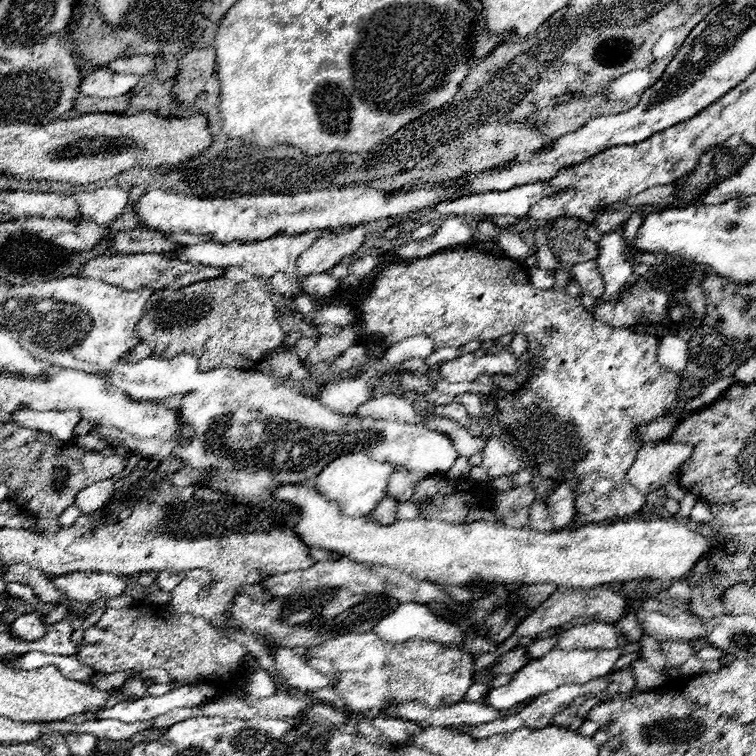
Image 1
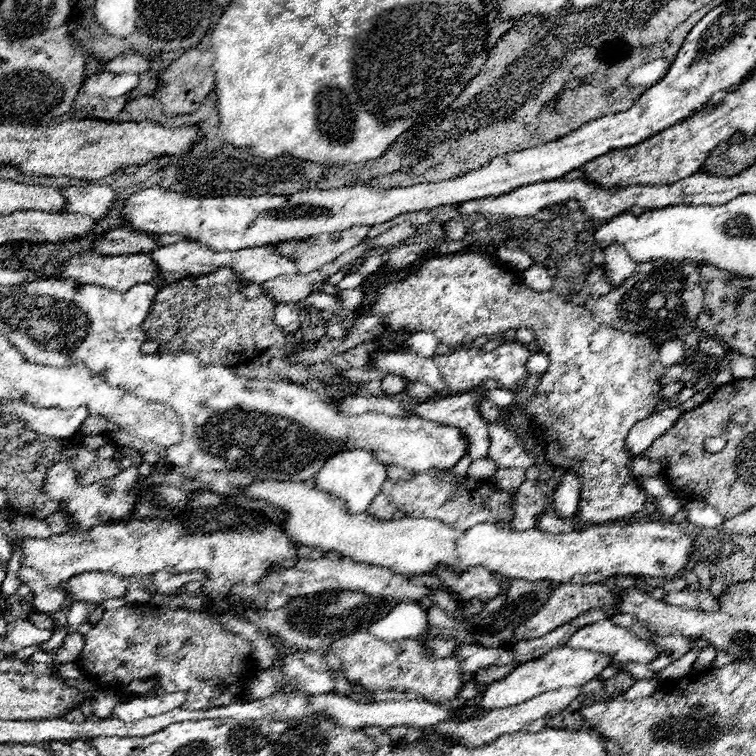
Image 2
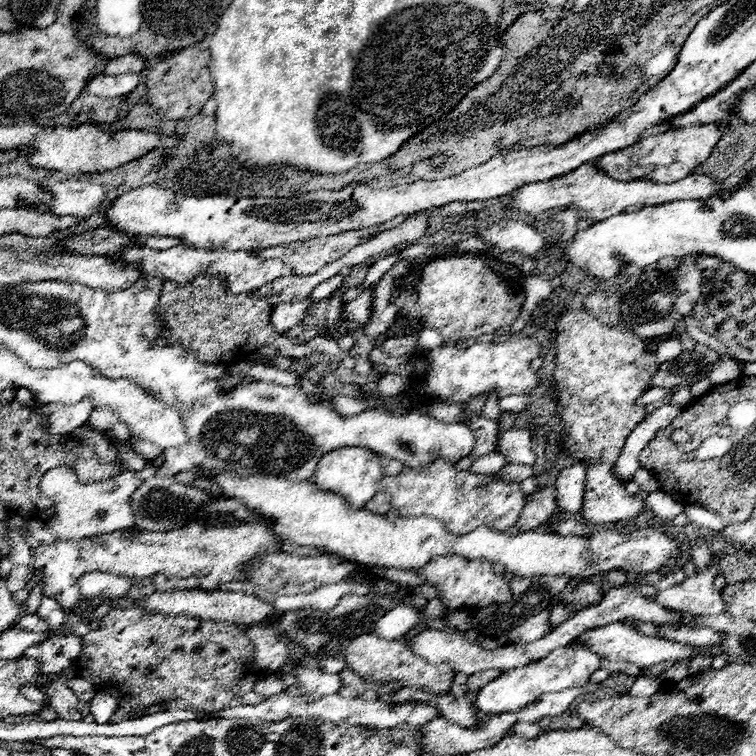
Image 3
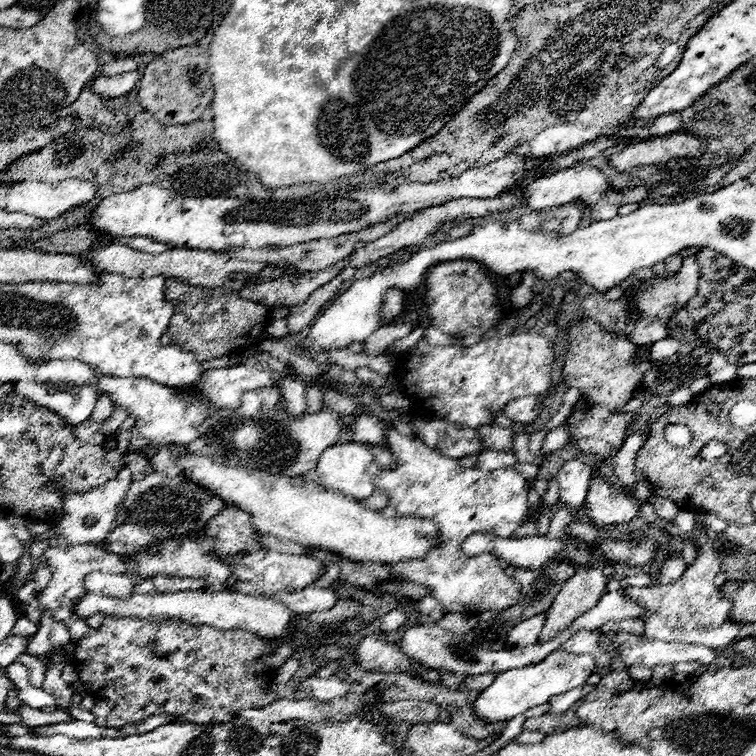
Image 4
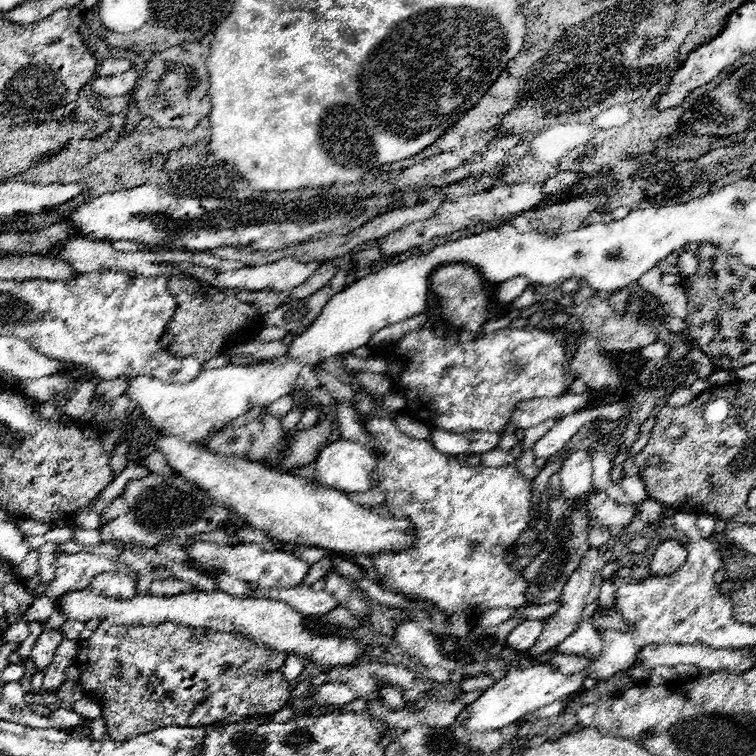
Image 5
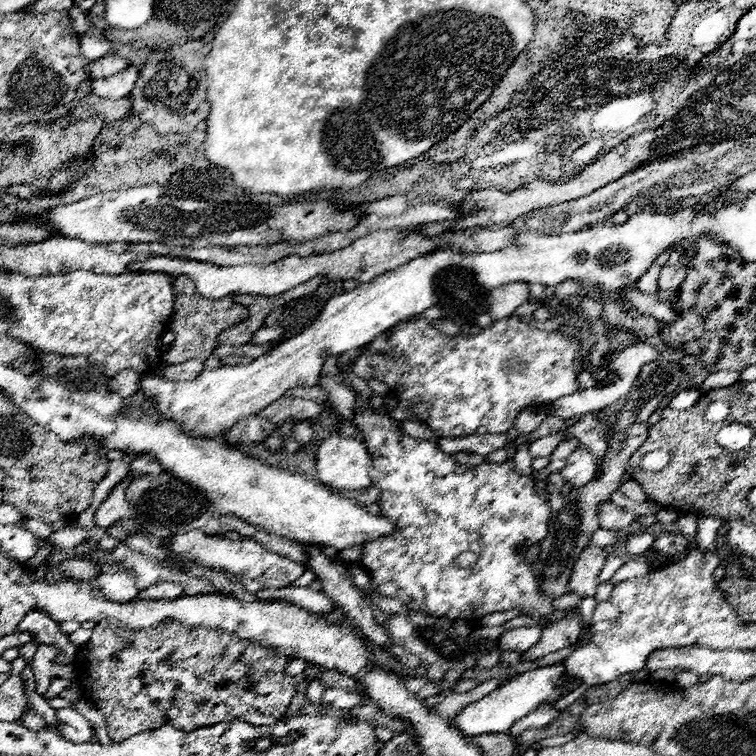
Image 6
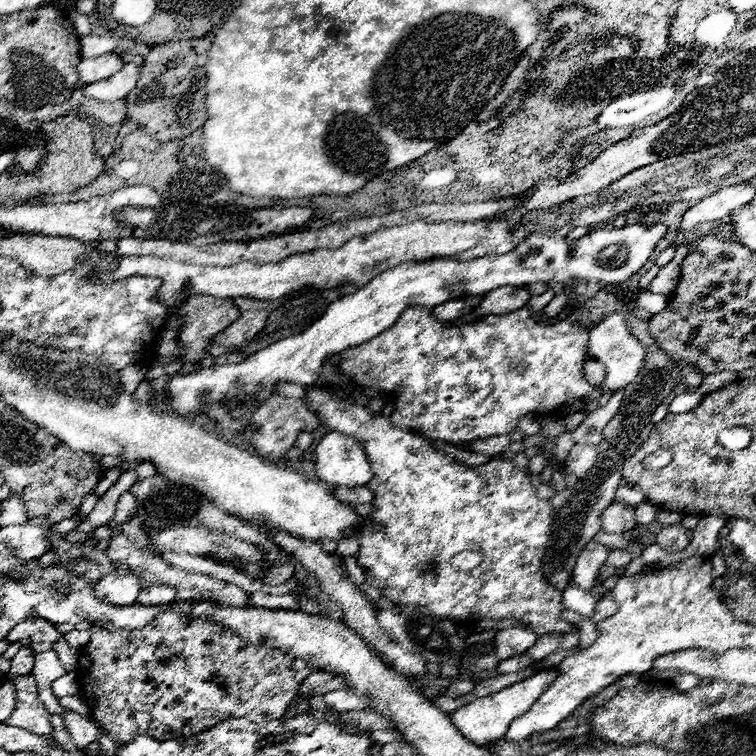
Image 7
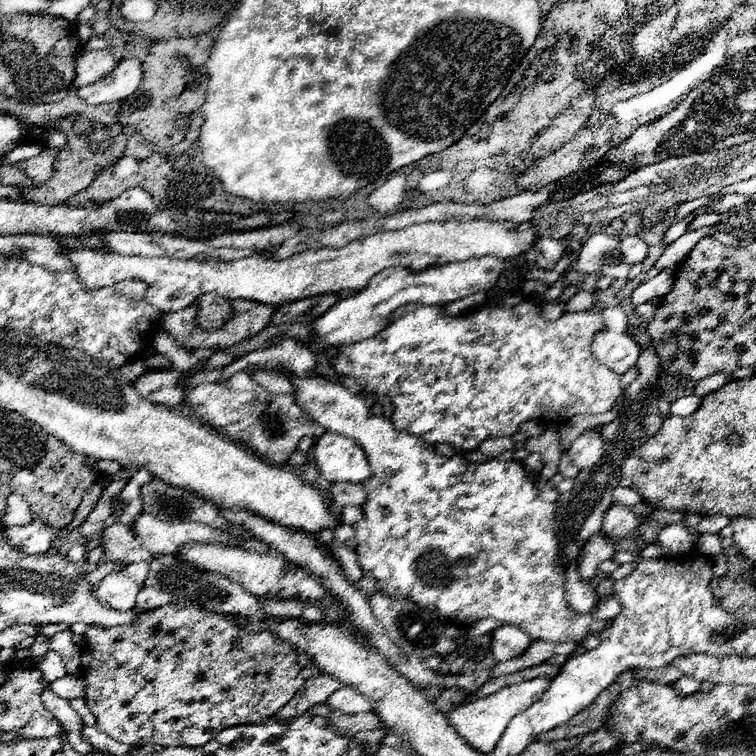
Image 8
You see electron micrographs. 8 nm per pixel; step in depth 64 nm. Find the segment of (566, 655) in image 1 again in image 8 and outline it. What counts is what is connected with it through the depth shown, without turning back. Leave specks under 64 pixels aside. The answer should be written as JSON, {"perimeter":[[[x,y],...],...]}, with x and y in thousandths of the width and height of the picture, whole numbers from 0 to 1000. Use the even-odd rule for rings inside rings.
{"perimeter":[[[706,897],[690,905],[680,905],[680,907],[669,907],[643,923],[632,923],[627,929],[619,929],[614,934],[606,934],[603,939],[593,942],[590,950],[595,955],[595,960],[606,968],[608,976],[616,979],[619,987],[624,987],[627,992],[638,995],[638,997],[648,997],[656,989],[659,976],[664,974],[664,968],[669,966],[669,960],[675,958],[675,952],[693,942],[696,937],[701,937],[706,929],[714,926],[714,921],[722,915],[728,899],[725,897]]]}

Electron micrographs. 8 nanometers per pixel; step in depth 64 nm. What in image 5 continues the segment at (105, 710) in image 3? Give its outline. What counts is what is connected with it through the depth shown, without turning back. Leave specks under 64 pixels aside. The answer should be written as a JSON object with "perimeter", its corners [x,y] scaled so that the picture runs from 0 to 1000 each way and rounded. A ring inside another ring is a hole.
{"perimeter":[[[136,948],[120,954],[118,963],[122,970],[118,974],[120,979],[136,979],[138,976],[143,975],[140,970],[139,955]]]}

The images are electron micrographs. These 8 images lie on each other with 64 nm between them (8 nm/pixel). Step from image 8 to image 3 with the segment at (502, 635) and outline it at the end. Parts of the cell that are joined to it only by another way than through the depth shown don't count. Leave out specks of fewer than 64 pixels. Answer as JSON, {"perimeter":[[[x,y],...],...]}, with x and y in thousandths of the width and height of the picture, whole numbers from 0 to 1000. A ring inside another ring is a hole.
{"perimeter":[[[725,804],[717,807],[714,812],[709,812],[706,817],[698,817],[693,825],[683,828],[677,836],[675,836],[675,849],[677,852],[701,852],[706,847],[714,847],[717,841],[722,841],[722,825],[725,825],[725,817],[728,817],[728,810]]]}

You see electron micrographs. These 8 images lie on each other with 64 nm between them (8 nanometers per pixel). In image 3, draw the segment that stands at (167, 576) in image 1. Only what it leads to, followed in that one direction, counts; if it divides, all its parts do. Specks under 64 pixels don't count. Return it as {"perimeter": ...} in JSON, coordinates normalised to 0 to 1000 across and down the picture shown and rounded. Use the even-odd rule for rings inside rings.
{"perimeter":[[[206,759],[201,762],[201,770],[206,775],[209,783],[220,783],[220,780],[254,780],[265,775],[265,767],[257,765],[220,765],[217,759]]]}

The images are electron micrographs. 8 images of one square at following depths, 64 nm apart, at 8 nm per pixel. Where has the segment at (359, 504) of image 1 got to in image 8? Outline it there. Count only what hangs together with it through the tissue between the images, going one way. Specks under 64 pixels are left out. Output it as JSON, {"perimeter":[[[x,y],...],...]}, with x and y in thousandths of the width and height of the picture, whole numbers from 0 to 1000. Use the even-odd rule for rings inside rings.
{"perimeter":[[[429,571],[418,590],[415,590],[415,608],[421,614],[423,627],[434,638],[479,638],[489,632],[489,614],[487,606],[468,582],[442,574],[442,571]]]}

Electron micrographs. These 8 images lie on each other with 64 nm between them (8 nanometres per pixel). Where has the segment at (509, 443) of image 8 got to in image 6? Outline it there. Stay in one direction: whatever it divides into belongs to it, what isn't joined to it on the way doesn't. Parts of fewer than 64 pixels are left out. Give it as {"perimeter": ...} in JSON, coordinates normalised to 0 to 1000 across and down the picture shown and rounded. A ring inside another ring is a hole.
{"perimeter":[[[648,574],[648,577],[616,577],[616,579],[582,579],[579,593],[590,601],[601,598],[627,598],[646,603],[672,587],[667,574]]]}

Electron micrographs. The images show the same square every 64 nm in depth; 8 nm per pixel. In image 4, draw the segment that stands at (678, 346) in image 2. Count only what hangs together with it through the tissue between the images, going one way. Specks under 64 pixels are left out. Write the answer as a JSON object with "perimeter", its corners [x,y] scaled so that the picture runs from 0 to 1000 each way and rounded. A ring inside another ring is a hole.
{"perimeter":[[[878,447],[878,450],[870,450],[860,458],[860,474],[862,476],[876,476],[881,471],[889,471],[894,463],[897,463],[899,452],[897,450],[889,450],[889,447]]]}

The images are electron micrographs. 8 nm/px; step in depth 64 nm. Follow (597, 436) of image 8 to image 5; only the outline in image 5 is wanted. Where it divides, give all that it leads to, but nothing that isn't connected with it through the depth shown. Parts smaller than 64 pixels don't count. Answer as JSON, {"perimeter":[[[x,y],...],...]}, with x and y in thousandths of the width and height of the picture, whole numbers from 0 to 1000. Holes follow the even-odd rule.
{"perimeter":[[[772,595],[757,598],[738,622],[743,653],[754,661],[783,648],[783,606]]]}

